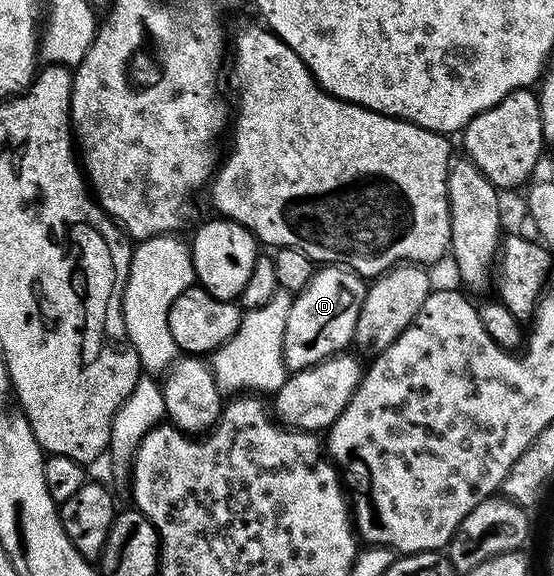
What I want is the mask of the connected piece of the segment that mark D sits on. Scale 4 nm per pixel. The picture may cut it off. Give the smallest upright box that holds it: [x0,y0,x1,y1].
[283,264,368,370]

